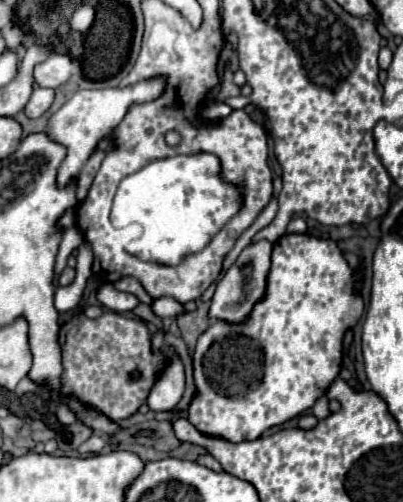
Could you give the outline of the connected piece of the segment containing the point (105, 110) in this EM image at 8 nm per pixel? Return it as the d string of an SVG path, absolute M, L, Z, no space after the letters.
M152 77L146 81L138 81L128 87L114 87L114 89L82 89L76 91L48 121L46 133L52 141L60 143L66 147L66 157L62 165L58 167L58 185L64 187L70 183L70 179L76 179L82 171L82 165L90 159L90 155L96 151L98 143L110 135L118 123L126 117L130 105L154 101L164 93L166 87L166 77Z

